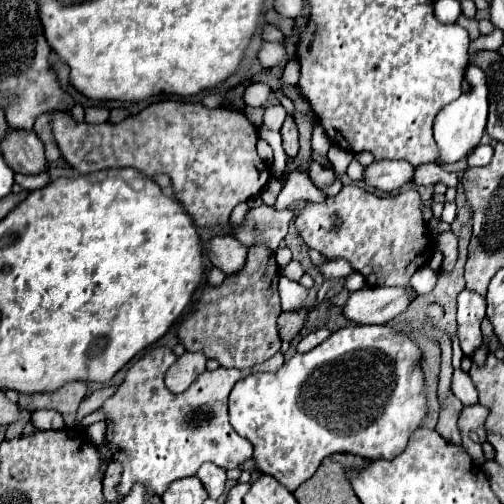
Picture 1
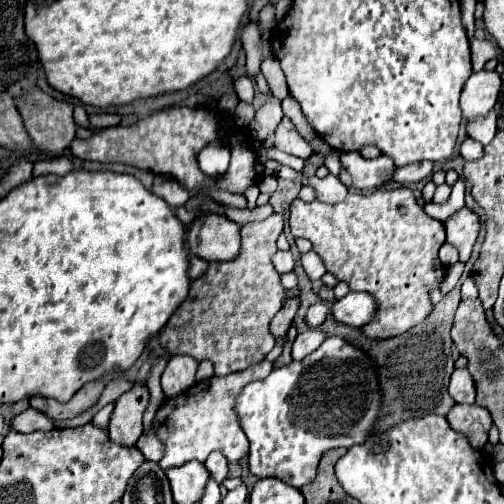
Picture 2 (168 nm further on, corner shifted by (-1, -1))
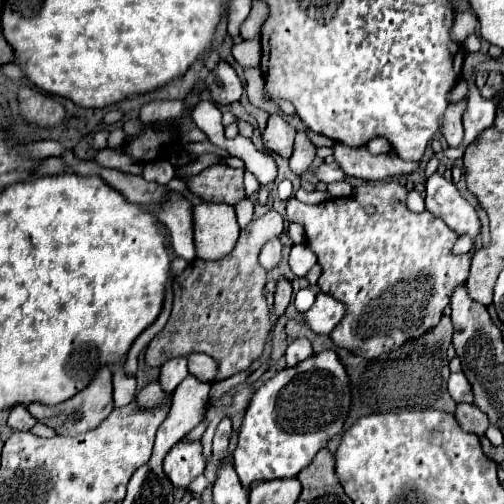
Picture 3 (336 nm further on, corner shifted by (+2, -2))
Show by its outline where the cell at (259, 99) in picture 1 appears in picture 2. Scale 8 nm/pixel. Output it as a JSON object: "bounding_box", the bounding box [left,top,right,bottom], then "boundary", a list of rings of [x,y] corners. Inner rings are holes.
{"bounding_box":[234,76,254,104],"boundary":[[[242,76],[242,78],[236,80],[234,86],[236,86],[236,94],[238,94],[238,98],[240,98],[242,102],[252,104],[252,100],[254,100],[254,82],[252,82],[252,78]]]}

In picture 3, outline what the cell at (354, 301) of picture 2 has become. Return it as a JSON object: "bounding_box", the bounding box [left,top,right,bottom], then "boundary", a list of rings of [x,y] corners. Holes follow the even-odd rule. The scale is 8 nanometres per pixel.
{"bounding_box":[303,293,345,335],"boundary":[[[317,293],[311,309],[303,313],[303,321],[307,327],[311,327],[311,331],[315,331],[319,335],[327,335],[343,319],[343,315],[345,315],[343,303],[339,303],[331,295]]]}

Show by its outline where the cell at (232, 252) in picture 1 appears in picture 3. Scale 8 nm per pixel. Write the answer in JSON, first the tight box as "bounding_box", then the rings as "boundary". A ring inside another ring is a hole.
{"bounding_box":[193,203,239,261],"boundary":[[[199,203],[193,209],[197,257],[215,261],[229,255],[239,237],[235,207],[225,203]]]}

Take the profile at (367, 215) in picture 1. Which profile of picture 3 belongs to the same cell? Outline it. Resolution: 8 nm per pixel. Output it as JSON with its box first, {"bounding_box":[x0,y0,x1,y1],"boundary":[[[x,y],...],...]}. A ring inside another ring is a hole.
{"bounding_box":[287,181,471,357],"boundary":[[[397,181],[363,185],[357,187],[355,199],[329,199],[317,205],[307,205],[291,197],[287,201],[287,217],[303,225],[307,245],[323,267],[317,281],[319,289],[345,303],[345,319],[331,331],[333,343],[361,357],[379,357],[381,353],[395,351],[403,343],[433,329],[441,321],[443,309],[449,305],[449,291],[465,285],[469,277],[471,255],[453,255],[451,251],[457,233],[427,209],[421,213],[407,211],[405,187]]]}

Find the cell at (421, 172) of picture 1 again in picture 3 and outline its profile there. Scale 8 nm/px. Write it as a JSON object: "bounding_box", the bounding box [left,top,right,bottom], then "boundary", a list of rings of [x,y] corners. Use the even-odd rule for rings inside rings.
{"bounding_box":[333,145,417,181],"boundary":[[[335,145],[333,157],[345,175],[367,179],[367,181],[381,181],[393,175],[407,175],[417,169],[417,163],[409,163],[399,159],[397,155],[371,155],[367,147],[345,147]]]}

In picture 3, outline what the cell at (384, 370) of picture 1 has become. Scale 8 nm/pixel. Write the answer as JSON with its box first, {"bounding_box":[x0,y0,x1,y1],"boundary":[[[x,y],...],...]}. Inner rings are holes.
{"bounding_box":[233,351,351,485],"boundary":[[[323,351],[319,355],[311,355],[301,365],[291,369],[283,369],[267,379],[259,391],[253,395],[247,413],[243,417],[243,425],[239,431],[239,443],[233,453],[235,471],[241,483],[251,485],[253,481],[271,481],[271,479],[287,479],[297,477],[301,469],[305,469],[315,453],[327,445],[327,441],[343,431],[343,423],[349,413],[351,393],[349,393],[349,377],[345,367],[341,365],[335,351]]]}

